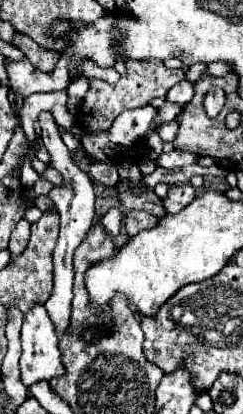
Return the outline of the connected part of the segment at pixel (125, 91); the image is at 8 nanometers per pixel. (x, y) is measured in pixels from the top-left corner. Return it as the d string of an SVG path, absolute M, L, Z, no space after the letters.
M129 59L125 61L125 67L127 67L127 75L123 75L115 85L91 79L89 93L85 95L81 103L81 111L77 113L77 119L79 123L83 123L87 133L99 133L99 131L109 129L121 111L143 107L155 97L165 97L173 85L183 81L181 69L167 69L163 61L157 61L157 59L151 59L151 61L131 61Z

